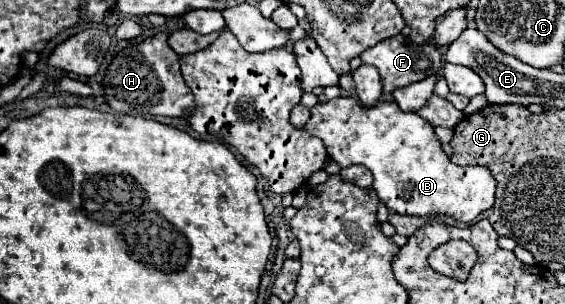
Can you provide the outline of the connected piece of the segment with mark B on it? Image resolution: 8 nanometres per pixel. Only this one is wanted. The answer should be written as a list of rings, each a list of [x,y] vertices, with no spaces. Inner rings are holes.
[[[337,97],[325,105],[315,105],[311,109],[311,119],[305,125],[307,133],[319,137],[329,153],[329,157],[341,167],[351,167],[363,163],[375,177],[373,189],[379,201],[401,215],[451,215],[459,221],[473,221],[479,213],[493,205],[495,179],[487,167],[459,167],[449,161],[443,153],[433,127],[421,119],[417,113],[403,113],[393,101],[381,101],[375,107],[363,107],[353,97]]]

